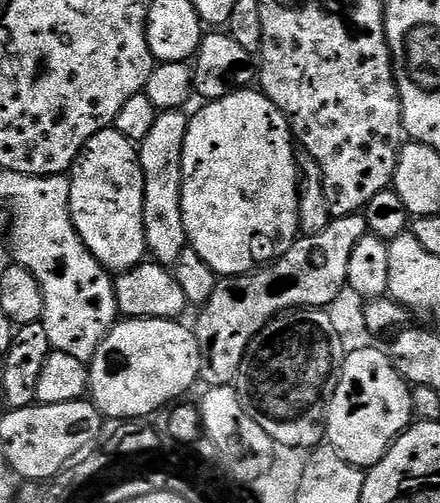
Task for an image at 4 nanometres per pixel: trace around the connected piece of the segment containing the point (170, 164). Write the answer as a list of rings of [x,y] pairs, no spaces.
[[[183,109],[166,110],[157,113],[154,128],[150,128],[146,140],[139,143],[140,167],[144,173],[144,227],[148,254],[161,264],[174,264],[178,256],[188,246],[186,228],[182,224],[182,204],[180,203],[180,185],[182,184],[182,148],[188,131],[189,115]]]

